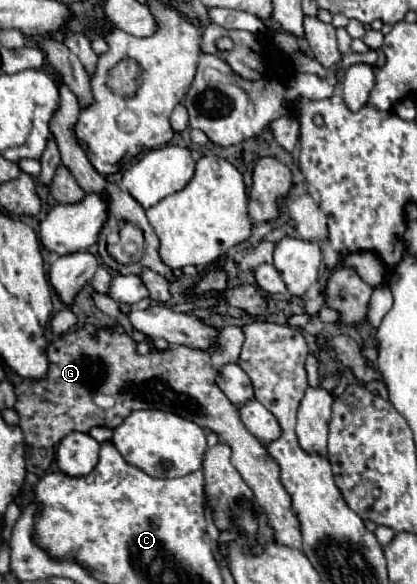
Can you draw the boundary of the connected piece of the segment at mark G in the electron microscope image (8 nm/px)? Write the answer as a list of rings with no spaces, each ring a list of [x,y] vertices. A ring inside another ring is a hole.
[[[86,324],[80,330],[64,332],[48,346],[48,376],[40,382],[24,380],[16,386],[16,406],[20,412],[20,428],[26,442],[26,470],[44,476],[50,466],[50,454],[56,444],[70,432],[86,432],[94,426],[116,428],[134,410],[156,408],[180,414],[202,428],[216,432],[222,442],[232,448],[232,464],[242,480],[254,492],[258,508],[262,508],[268,524],[274,530],[274,540],[290,548],[302,548],[298,536],[298,520],[290,512],[290,496],[278,480],[278,464],[266,456],[266,448],[246,432],[238,408],[214,384],[218,368],[226,362],[236,362],[244,336],[240,326],[222,326],[214,340],[220,350],[196,350],[188,346],[170,344],[166,350],[138,354],[136,342],[128,334],[118,334],[112,328],[98,328]],[[94,394],[108,394],[116,404],[108,410],[98,408],[92,400]]]

